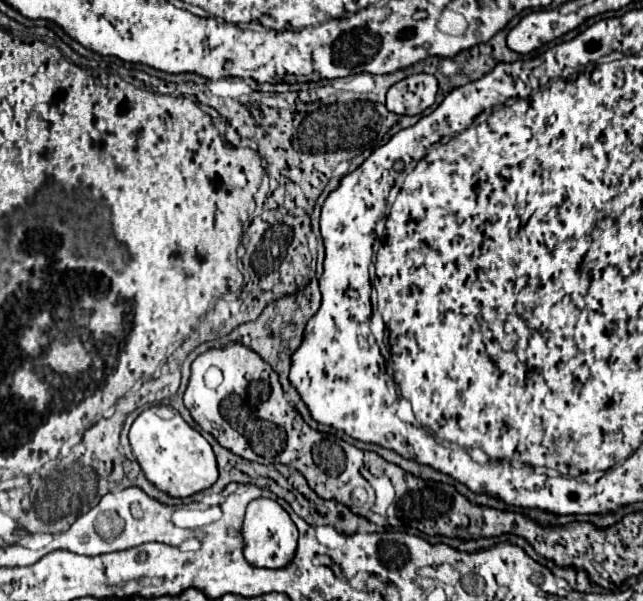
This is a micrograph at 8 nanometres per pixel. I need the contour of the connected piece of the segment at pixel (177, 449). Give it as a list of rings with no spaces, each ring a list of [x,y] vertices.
[[[154,408],[144,410],[130,428],[130,444],[146,478],[172,498],[188,498],[218,480],[218,464],[212,446],[198,430],[188,426],[178,412],[172,418],[162,418]]]

